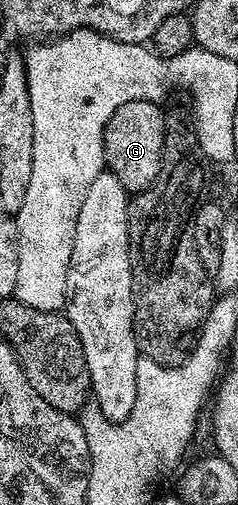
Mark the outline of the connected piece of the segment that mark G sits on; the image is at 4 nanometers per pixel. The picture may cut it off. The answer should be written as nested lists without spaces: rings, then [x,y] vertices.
[[[132,100],[115,114],[105,124],[105,163],[108,171],[123,182],[126,193],[138,194],[145,192],[155,182],[161,169],[163,158],[163,138],[167,121],[161,113],[162,105],[145,100]]]

